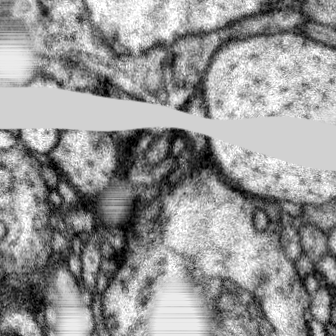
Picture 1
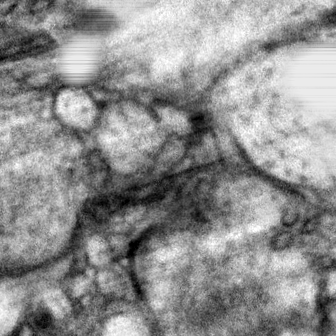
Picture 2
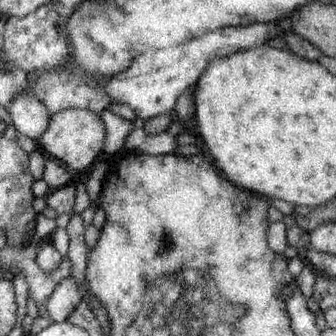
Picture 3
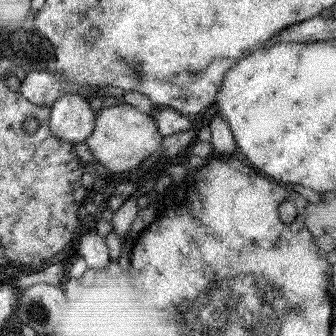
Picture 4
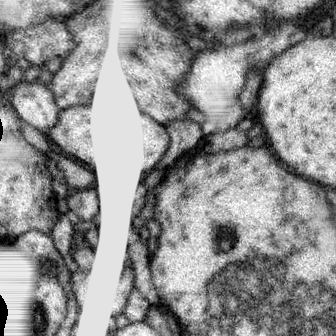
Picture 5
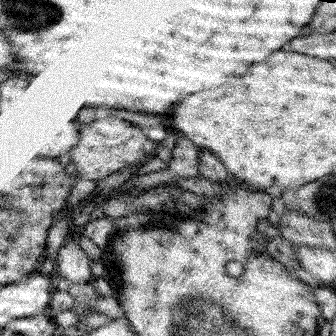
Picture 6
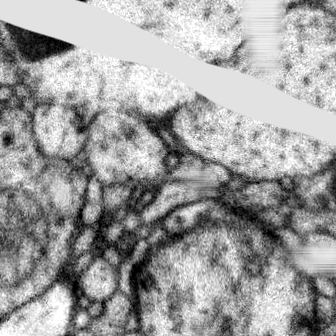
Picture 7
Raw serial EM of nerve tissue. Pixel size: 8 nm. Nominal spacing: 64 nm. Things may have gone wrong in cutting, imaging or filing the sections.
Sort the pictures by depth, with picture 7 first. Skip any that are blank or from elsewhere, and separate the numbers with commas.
7, 6, 2, 4, 1, 3, 5

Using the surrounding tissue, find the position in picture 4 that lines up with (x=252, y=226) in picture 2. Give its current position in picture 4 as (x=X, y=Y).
(x=249, y=229)

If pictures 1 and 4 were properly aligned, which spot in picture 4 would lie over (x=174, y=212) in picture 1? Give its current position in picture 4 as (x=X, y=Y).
(x=202, y=183)

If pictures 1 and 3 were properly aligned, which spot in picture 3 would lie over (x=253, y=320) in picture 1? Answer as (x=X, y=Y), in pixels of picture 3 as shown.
(x=225, y=310)

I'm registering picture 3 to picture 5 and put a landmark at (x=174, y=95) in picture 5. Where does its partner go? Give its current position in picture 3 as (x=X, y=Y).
(x=116, y=90)

